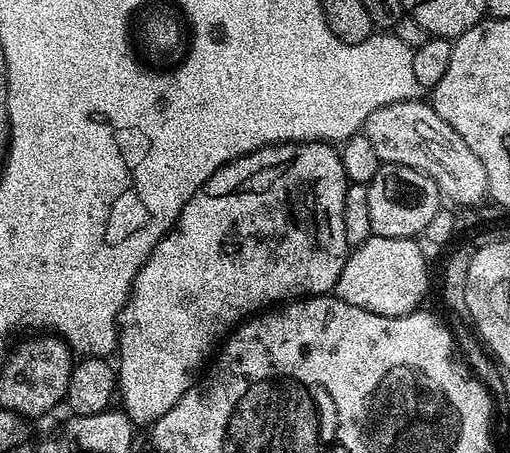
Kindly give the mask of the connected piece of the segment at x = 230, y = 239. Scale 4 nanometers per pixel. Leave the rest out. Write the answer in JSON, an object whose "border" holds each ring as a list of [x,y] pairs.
{"border":[[[286,141],[275,145],[264,145],[262,149],[256,149],[253,153],[229,161],[223,168],[217,169],[215,175],[207,179],[207,183],[197,188],[193,198],[183,207],[177,224],[165,234],[165,238],[153,248],[151,255],[141,264],[137,278],[133,280],[129,300],[126,301],[125,308],[121,310],[119,318],[121,362],[116,362],[115,368],[119,386],[119,401],[125,404],[122,405],[123,411],[134,426],[149,427],[160,417],[167,415],[167,411],[171,411],[171,407],[175,407],[175,403],[179,403],[181,396],[192,387],[194,381],[198,380],[199,374],[206,368],[211,354],[218,348],[222,338],[238,323],[278,303],[288,303],[294,299],[307,297],[320,297],[336,290],[337,280],[345,266],[345,259],[351,252],[351,247],[347,243],[347,235],[343,235],[343,199],[346,188],[347,182],[341,154],[328,141]]]}

